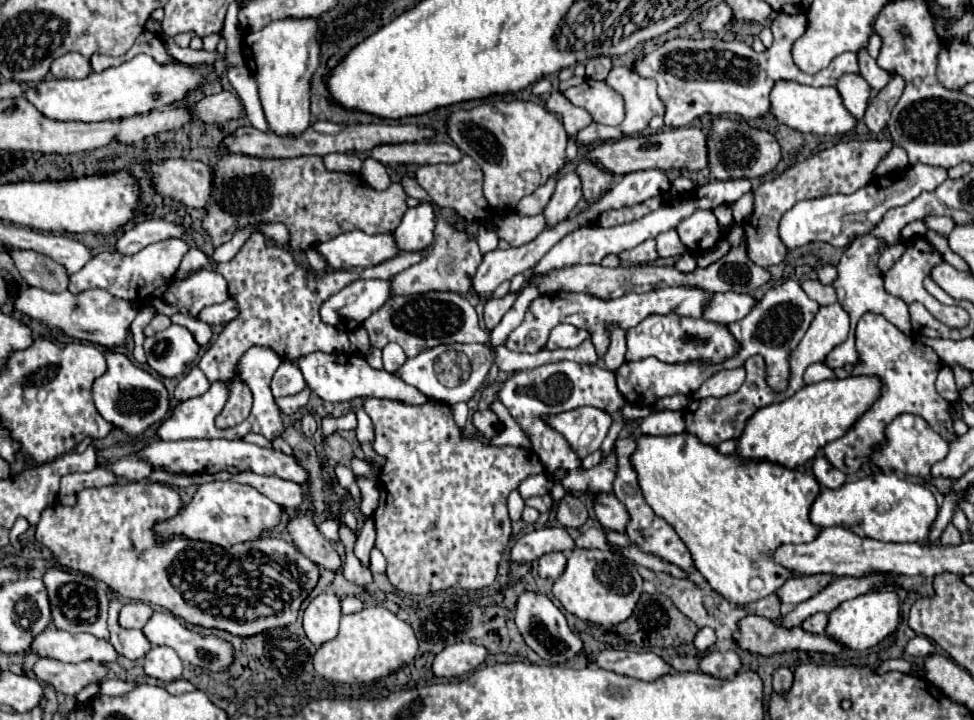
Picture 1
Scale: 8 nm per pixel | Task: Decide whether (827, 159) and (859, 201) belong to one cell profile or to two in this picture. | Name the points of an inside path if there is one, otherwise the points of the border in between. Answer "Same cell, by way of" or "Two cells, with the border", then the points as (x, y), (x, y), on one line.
Two cells, with the border (779, 227), (781, 217), (798, 202), (835, 195), (835, 193), (854, 193), (864, 189), (875, 177)

